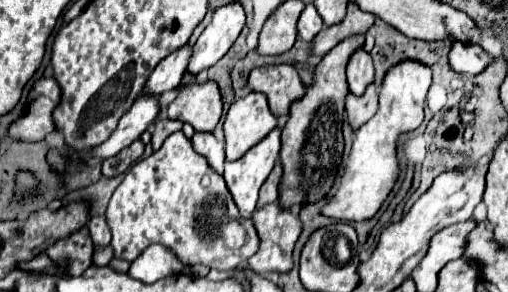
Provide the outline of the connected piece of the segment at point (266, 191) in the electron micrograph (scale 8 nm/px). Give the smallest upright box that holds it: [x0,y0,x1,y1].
[257,161,281,209]

